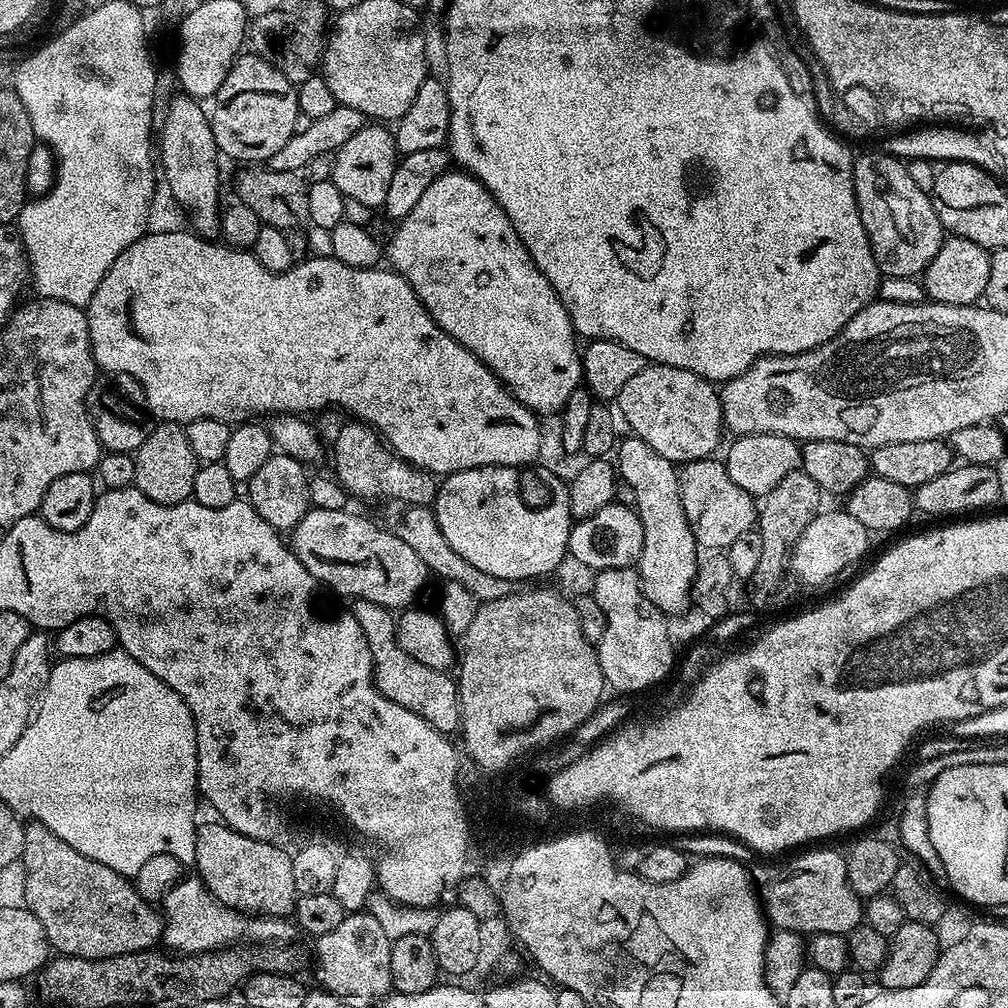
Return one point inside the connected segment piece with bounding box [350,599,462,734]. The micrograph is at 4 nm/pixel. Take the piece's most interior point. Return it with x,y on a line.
431,694

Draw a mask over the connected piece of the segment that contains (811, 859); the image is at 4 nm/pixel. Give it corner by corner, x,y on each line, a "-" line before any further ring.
816,846
796,854
801,856
774,869
765,878
764,885
759,885
758,895
764,915
773,929
785,928
801,934
847,934
861,923
862,900
848,881
845,857
841,853
839,856
832,848
820,847
824,846

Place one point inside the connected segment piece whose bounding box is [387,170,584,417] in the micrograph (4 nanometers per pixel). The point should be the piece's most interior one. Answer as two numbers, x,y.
461,255

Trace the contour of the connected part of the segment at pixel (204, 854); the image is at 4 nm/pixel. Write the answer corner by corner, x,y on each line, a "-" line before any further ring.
223,822
216,824
201,823
196,830
195,875
208,888
208,893
218,902
236,912
253,916
279,916
288,918
295,913
298,895
291,874
292,856
279,848
279,843
266,840
255,840
249,836
238,834

